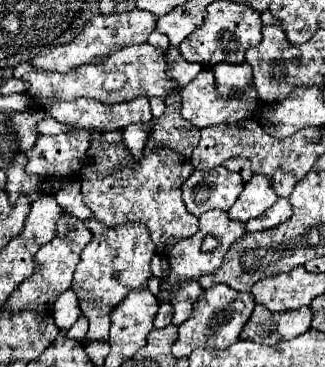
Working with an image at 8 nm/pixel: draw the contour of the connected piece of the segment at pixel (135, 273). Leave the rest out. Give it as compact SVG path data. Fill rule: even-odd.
M87 218L85 226L93 232L93 240L83 248L79 256L71 290L79 298L83 316L89 320L85 342L107 340L111 310L129 294L129 290L147 288L147 280L151 276L149 264L155 254L155 244L151 242L149 230L141 222L129 222L117 228L107 228L99 220Z

